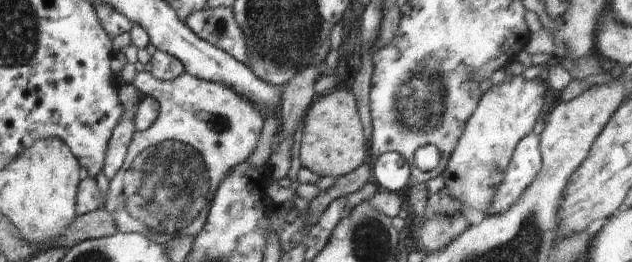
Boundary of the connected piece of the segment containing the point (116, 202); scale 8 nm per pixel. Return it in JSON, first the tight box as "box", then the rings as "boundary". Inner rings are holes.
{"box":[104,71,264,245],"boundary":[[[185,71],[180,74],[178,78],[166,82],[156,80],[151,72],[136,72],[136,76],[134,76],[131,85],[133,85],[142,95],[156,98],[160,110],[156,122],[154,122],[150,128],[144,131],[136,130],[133,135],[132,141],[128,146],[124,165],[120,168],[117,176],[110,181],[110,188],[106,194],[104,208],[112,214],[112,218],[114,218],[114,222],[116,222],[116,228],[118,228],[118,233],[140,232],[140,234],[144,234],[146,238],[150,238],[152,242],[158,242],[158,244],[162,245],[166,245],[172,238],[180,238],[180,236],[196,237],[204,227],[211,203],[214,199],[214,194],[216,193],[218,186],[222,183],[222,178],[225,178],[226,174],[234,169],[234,166],[249,160],[257,153],[258,140],[260,139],[260,134],[263,130],[264,118],[262,118],[259,108],[255,104],[252,104],[252,102],[246,100],[246,98],[242,98],[238,92],[234,92],[234,90],[230,90],[227,86],[218,84],[218,82],[206,81],[195,76],[190,76],[190,74],[187,74]]]}

